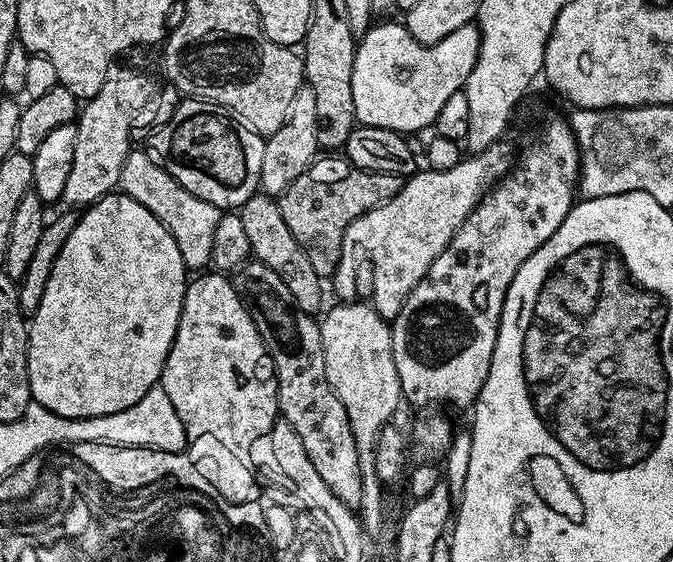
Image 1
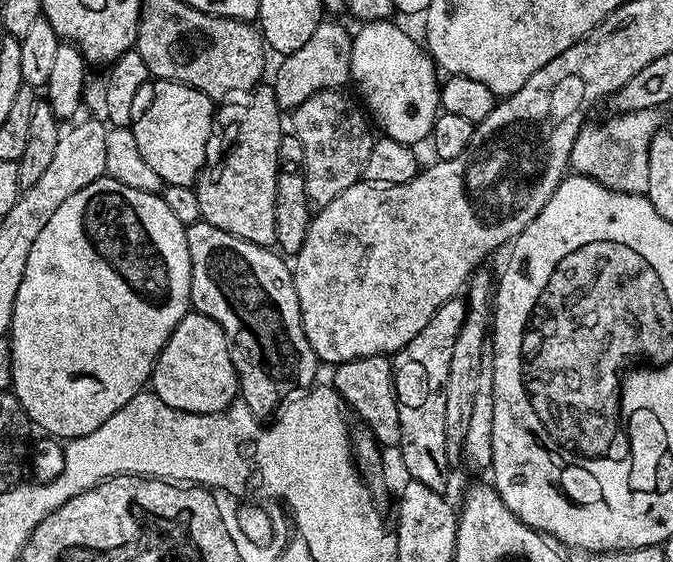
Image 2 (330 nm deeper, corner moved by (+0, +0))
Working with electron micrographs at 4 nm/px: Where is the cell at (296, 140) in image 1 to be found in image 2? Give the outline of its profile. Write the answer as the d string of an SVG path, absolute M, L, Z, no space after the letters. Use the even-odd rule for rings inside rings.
M325 18L321 20L318 30L314 30L314 34L310 34L309 40L302 47L294 50L294 54L283 57L279 61L281 64L276 68L274 87L276 89L276 103L280 105L281 109L291 110L297 108L302 102L306 102L306 98L310 98L322 90L326 90L327 88L340 90L345 87L344 83L346 85L349 83L352 74L353 33L351 31L347 32L336 20L339 19Z

